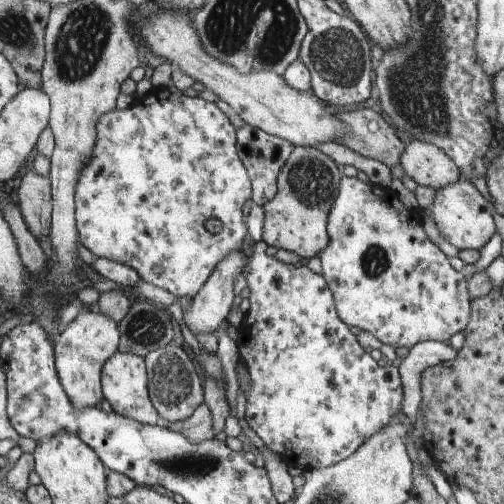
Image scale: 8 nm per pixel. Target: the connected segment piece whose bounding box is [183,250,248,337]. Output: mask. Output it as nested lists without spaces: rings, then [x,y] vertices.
[[[242,250],[234,252],[225,260],[218,264],[215,272],[210,276],[210,280],[205,284],[205,287],[197,293],[197,296],[192,298],[192,304],[183,311],[184,324],[190,329],[190,332],[196,337],[198,334],[214,333],[220,324],[226,320],[232,304],[234,304],[234,292],[232,292],[232,284],[236,274],[242,273],[246,267],[248,258]]]

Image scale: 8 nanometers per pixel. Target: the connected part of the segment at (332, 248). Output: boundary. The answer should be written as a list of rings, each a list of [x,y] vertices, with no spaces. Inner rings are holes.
[[[342,177],[339,192],[328,216],[329,244],[317,256],[321,261],[321,276],[332,292],[338,317],[348,327],[370,332],[380,343],[412,349],[423,341],[449,340],[467,328],[471,302],[467,280],[462,272],[452,268],[449,258],[432,242],[422,226],[420,214],[410,212],[397,202],[392,190]]]

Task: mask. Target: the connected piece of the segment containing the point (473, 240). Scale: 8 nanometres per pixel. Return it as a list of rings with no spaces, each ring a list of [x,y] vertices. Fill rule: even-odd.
[[[464,177],[458,183],[439,189],[432,204],[432,209],[424,211],[424,215],[430,215],[434,218],[434,222],[436,222],[448,242],[459,250],[473,249],[479,252],[496,232],[495,223],[490,212],[490,203]]]

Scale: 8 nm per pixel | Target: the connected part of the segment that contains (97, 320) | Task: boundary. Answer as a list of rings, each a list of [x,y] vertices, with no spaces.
[[[94,307],[90,312],[86,310],[78,314],[55,340],[54,349],[57,352],[55,364],[61,376],[61,384],[76,408],[100,406],[100,401],[104,397],[101,372],[104,370],[106,360],[119,351],[120,338],[119,324]]]

